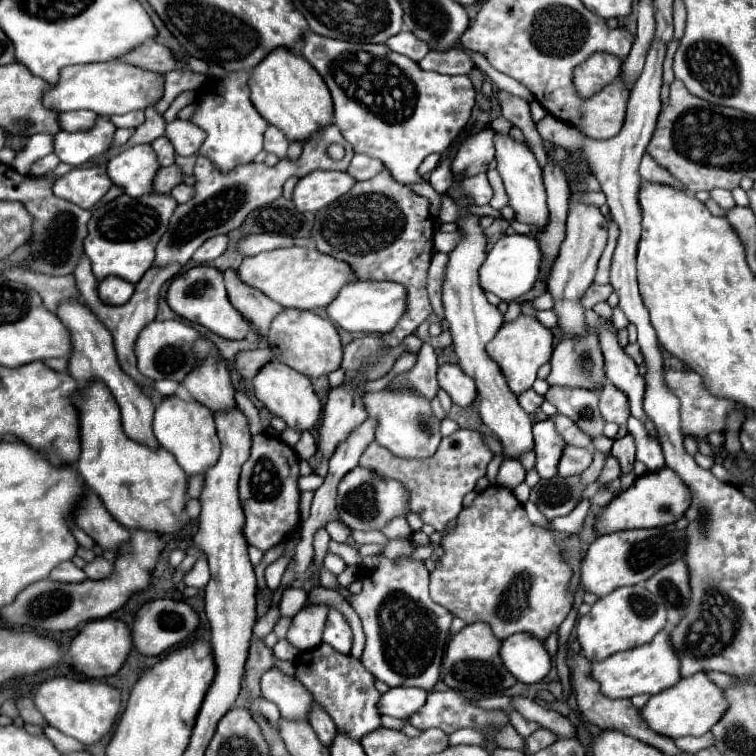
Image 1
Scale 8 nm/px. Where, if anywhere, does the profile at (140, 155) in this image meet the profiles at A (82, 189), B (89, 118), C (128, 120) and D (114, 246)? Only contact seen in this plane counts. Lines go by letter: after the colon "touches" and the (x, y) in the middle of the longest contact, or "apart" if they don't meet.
A: touches (108, 175)
B: apart
C: apart
D: touches (138, 196)

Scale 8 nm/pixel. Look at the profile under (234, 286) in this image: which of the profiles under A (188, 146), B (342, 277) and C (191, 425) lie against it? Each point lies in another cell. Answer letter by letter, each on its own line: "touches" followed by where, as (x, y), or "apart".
A: apart
B: touches (258, 289)
C: apart

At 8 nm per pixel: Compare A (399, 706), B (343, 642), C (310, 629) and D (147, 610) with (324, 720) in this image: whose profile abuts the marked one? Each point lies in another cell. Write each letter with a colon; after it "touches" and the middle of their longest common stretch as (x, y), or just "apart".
A: apart
B: apart
C: apart
D: apart

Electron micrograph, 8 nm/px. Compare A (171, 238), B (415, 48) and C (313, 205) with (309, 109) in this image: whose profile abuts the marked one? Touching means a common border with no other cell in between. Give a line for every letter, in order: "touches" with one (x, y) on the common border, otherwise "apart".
A: touches (317, 130)
B: apart
C: apart

